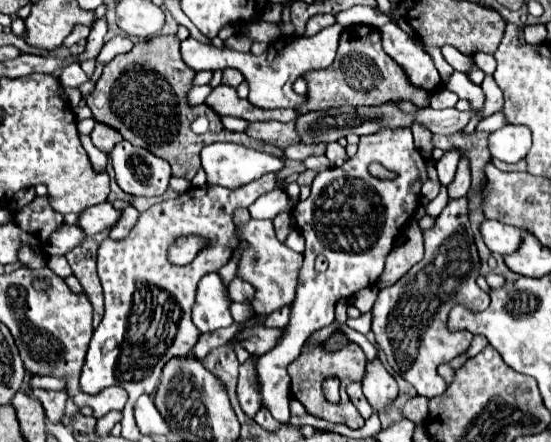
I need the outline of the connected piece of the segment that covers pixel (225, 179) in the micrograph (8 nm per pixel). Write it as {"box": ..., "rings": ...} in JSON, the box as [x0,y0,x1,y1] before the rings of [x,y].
{"box":[201,143,283,191],"rings":[[[211,143],[211,145],[203,147],[201,163],[203,163],[203,169],[207,173],[209,185],[221,185],[221,187],[227,187],[233,191],[249,185],[251,181],[257,181],[265,173],[271,173],[271,171],[277,173],[283,167],[283,161],[279,157],[273,157],[269,153],[263,153],[263,151],[249,149],[243,145],[235,145],[235,143]]]}

